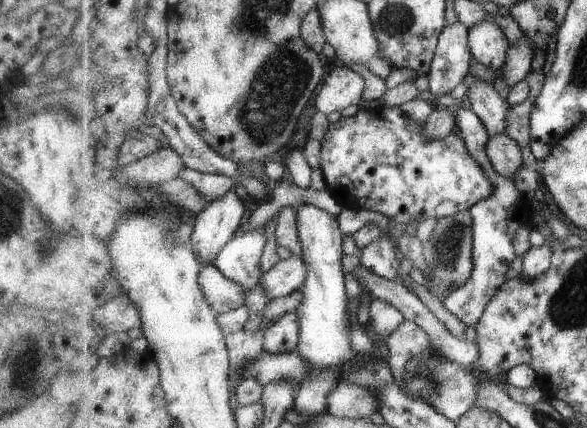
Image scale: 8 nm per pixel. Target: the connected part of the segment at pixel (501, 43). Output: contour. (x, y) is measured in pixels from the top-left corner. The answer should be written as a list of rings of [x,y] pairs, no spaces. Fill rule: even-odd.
[[[480,18],[469,32],[469,43],[474,58],[492,68],[500,70],[507,61],[510,41],[503,27],[495,19]]]

